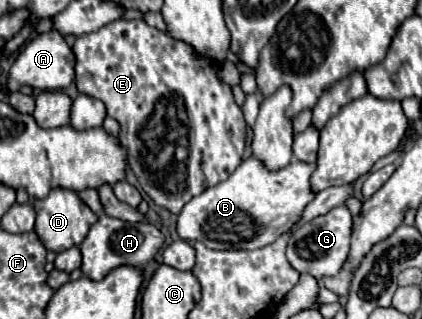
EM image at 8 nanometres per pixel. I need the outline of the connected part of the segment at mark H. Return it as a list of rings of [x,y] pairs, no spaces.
[[[99,215],[97,223],[91,225],[87,237],[79,245],[83,253],[83,275],[91,279],[103,279],[111,269],[119,265],[135,265],[143,267],[159,249],[163,247],[163,233],[151,223],[129,223],[123,219]]]

